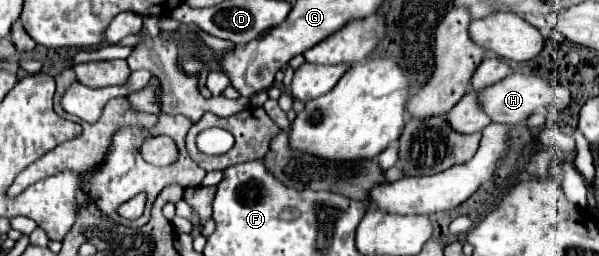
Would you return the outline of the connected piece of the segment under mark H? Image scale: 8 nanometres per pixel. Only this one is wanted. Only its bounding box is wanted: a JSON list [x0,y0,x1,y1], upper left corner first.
[480,73,572,125]

